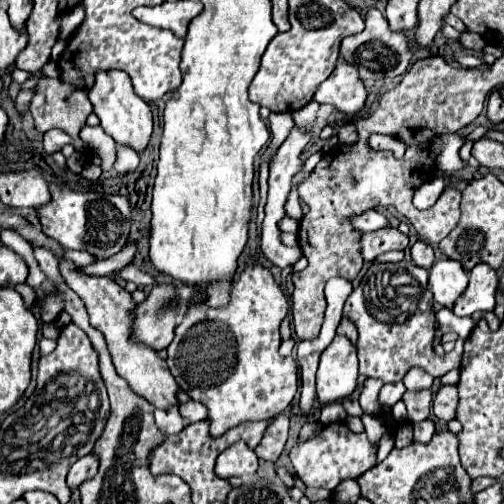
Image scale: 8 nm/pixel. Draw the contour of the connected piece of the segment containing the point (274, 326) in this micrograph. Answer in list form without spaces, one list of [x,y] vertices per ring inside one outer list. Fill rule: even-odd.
[[[259,263],[247,265],[247,267],[241,271],[239,279],[231,285],[231,291],[229,291],[229,293],[231,293],[231,301],[229,301],[225,307],[217,307],[217,309],[205,305],[205,295],[203,295],[203,293],[195,295],[195,297],[191,299],[191,303],[187,305],[187,311],[185,311],[185,315],[181,317],[181,323],[175,327],[175,339],[173,339],[171,345],[167,347],[167,353],[169,353],[169,355],[167,355],[167,365],[169,365],[171,375],[173,375],[175,381],[177,381],[179,389],[185,391],[193,401],[203,403],[203,405],[207,407],[207,411],[209,411],[209,433],[211,433],[211,437],[221,437],[225,431],[229,431],[231,427],[235,427],[235,425],[239,425],[239,423],[243,423],[243,421],[263,421],[263,419],[271,419],[271,417],[283,413],[283,411],[289,407],[289,403],[293,401],[293,397],[295,397],[295,393],[297,393],[297,387],[299,387],[299,383],[297,383],[297,371],[299,371],[297,361],[295,361],[293,357],[281,357],[281,355],[279,355],[279,345],[281,345],[279,325],[281,325],[281,321],[285,319],[285,315],[287,315],[287,299],[285,299],[285,295],[281,293],[277,281],[273,279],[271,271],[269,271],[267,267],[263,267],[263,265],[259,265]]]

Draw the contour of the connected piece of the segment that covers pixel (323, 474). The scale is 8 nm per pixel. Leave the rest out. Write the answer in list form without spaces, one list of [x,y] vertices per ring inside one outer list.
[[[345,421],[321,427],[321,431],[305,441],[297,441],[289,453],[291,465],[307,487],[323,487],[335,491],[345,479],[357,479],[365,471],[377,465],[377,445],[367,439],[365,433],[353,433]]]

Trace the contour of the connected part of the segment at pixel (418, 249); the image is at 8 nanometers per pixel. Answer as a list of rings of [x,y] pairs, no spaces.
[[[417,241],[413,247],[411,247],[411,259],[415,265],[423,267],[423,269],[429,269],[435,261],[435,255],[433,255],[433,247],[427,245],[425,241]]]

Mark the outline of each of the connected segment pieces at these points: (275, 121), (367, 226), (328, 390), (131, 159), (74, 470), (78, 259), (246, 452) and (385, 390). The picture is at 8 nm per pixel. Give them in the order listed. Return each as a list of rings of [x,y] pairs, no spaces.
[[[271,113],[269,123],[271,123],[271,145],[263,153],[263,159],[271,159],[271,155],[275,155],[279,143],[289,135],[291,127],[295,125],[291,113]]]
[[[367,211],[367,213],[359,215],[359,217],[355,217],[353,223],[355,223],[355,227],[357,227],[359,231],[363,231],[363,233],[367,233],[367,231],[377,231],[377,229],[383,229],[383,227],[389,227],[387,217],[381,215],[381,213],[377,213],[377,211]]]
[[[337,335],[321,355],[321,363],[317,371],[317,399],[323,405],[327,405],[327,403],[335,403],[335,401],[349,397],[357,385],[357,375],[359,375],[357,367],[359,367],[357,365],[357,347],[345,335]]]
[[[117,145],[117,159],[115,159],[115,165],[113,169],[117,173],[127,173],[131,169],[137,169],[139,165],[139,155],[137,151],[133,151],[131,147],[127,145]]]
[[[93,453],[77,459],[77,461],[71,465],[71,471],[69,471],[69,475],[67,475],[67,485],[69,485],[71,489],[79,487],[87,477],[91,477],[91,475],[97,473],[97,467],[99,467],[99,457],[93,455]]]
[[[67,251],[65,253],[65,259],[77,267],[83,267],[83,265],[91,265],[95,259],[91,255],[87,255],[85,251]]]
[[[237,441],[231,447],[227,447],[215,465],[215,473],[223,479],[229,477],[241,477],[247,473],[257,471],[257,455],[253,449],[245,445],[245,441]]]
[[[401,381],[383,385],[381,393],[379,393],[379,405],[385,409],[391,409],[403,397],[403,393],[405,393],[405,385]]]

